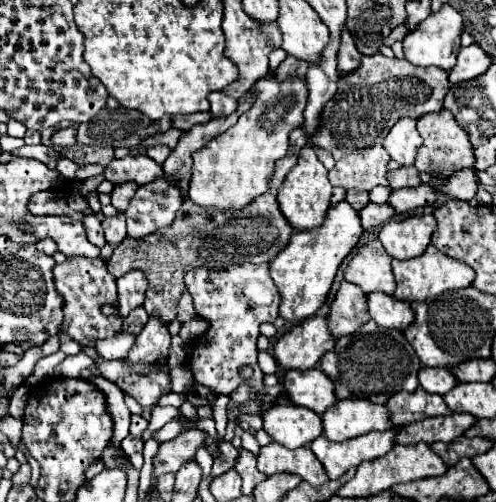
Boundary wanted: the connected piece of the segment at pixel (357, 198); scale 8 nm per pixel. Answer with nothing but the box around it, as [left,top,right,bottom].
[347,189,369,211]

